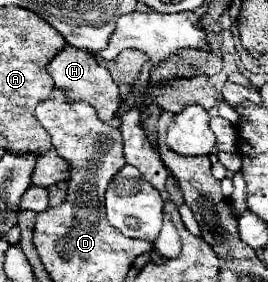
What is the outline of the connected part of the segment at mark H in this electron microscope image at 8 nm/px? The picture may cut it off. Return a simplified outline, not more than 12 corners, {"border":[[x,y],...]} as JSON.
{"border":[[66,45],[46,65],[56,89],[112,123],[122,99],[92,53]]}

